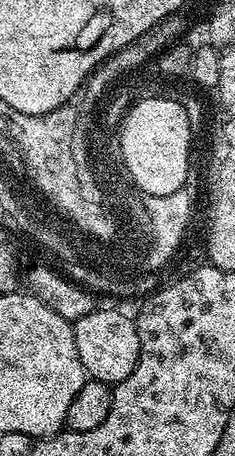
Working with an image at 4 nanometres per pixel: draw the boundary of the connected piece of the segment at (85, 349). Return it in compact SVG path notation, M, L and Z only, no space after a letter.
M98 306L86 318L78 318L72 324L74 342L78 346L78 358L82 358L85 373L91 379L109 386L121 384L134 370L140 357L140 343L135 319L116 308Z

